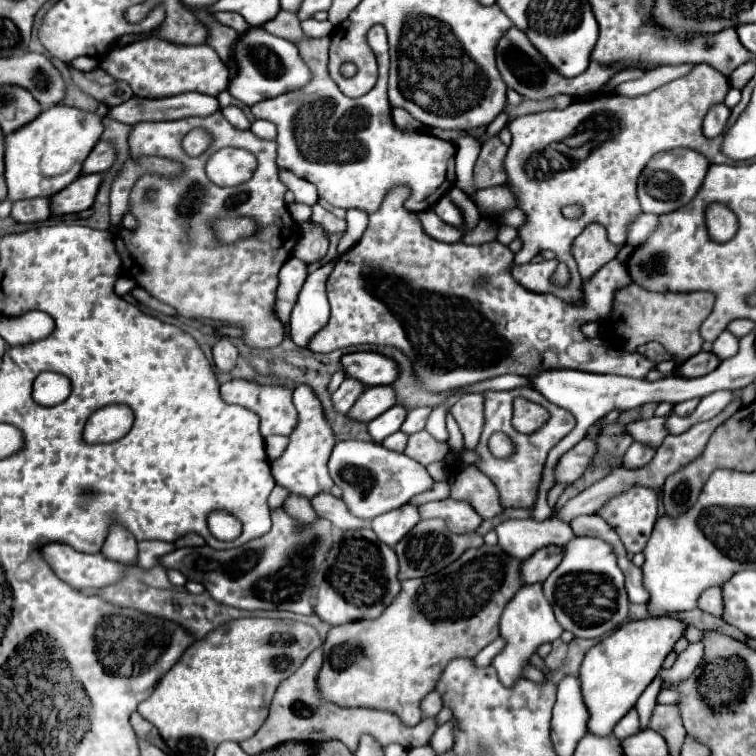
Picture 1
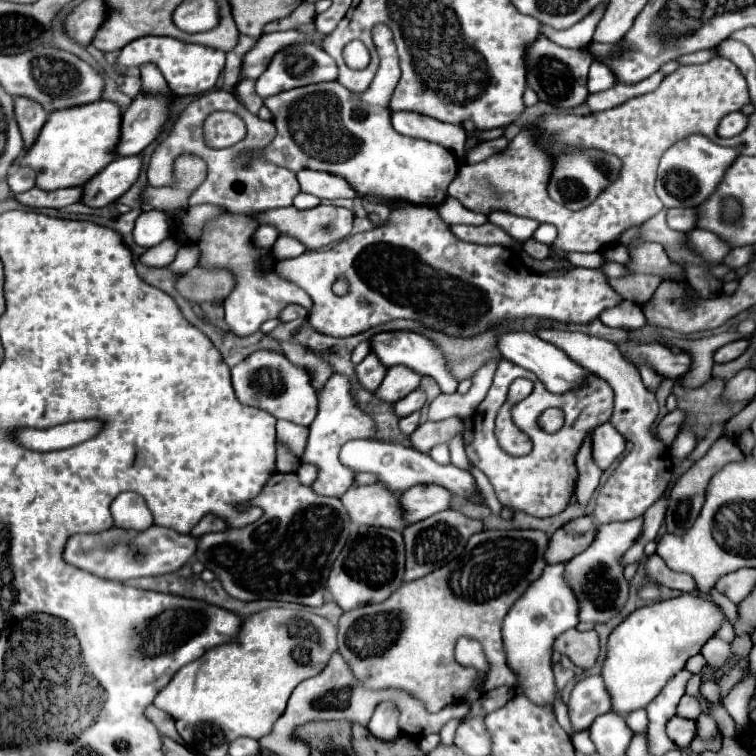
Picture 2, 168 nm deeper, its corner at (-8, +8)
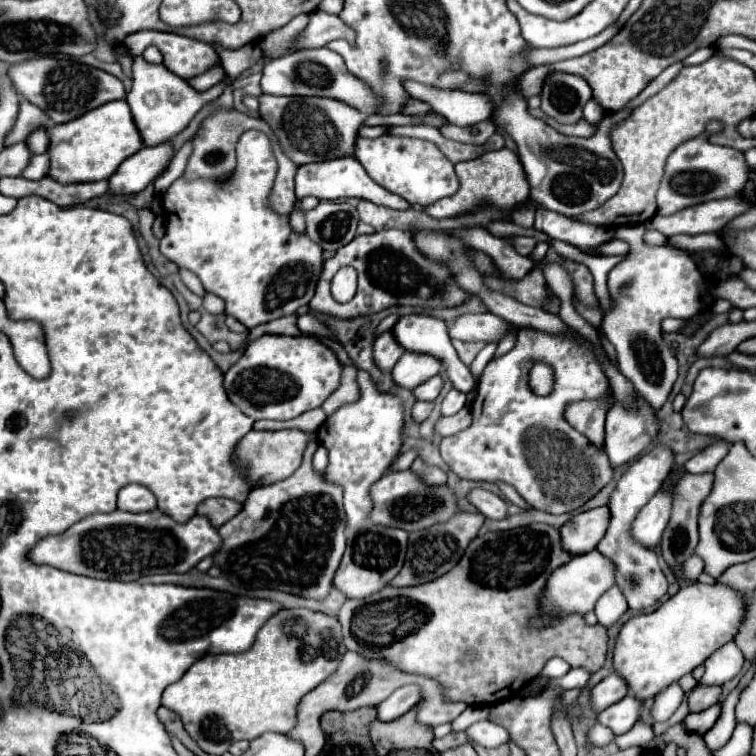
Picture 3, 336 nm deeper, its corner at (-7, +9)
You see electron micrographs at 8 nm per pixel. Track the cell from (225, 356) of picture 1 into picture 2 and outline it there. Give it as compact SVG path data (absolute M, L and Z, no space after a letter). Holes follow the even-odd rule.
M225 213L219 219L211 221L201 235L201 241L197 247L201 249L201 261L203 267L227 267L237 275L237 285L233 293L225 299L225 321L229 325L229 331L235 337L247 337L259 331L259 325L267 319L275 319L279 311L289 303L299 303L307 311L311 311L311 297L307 297L305 291L297 289L293 283L281 279L275 271L269 275L257 273L257 259L263 255L269 255L271 251L257 249L251 245L251 235L257 229L257 223L251 217Z

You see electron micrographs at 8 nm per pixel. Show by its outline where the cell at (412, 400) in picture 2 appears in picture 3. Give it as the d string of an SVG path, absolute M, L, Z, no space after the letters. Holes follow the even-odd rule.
M434 376L434 378L426 380L424 384L420 384L418 388L414 388L414 394L418 400L436 400L436 396L442 390L442 384L444 384L444 380L440 376Z

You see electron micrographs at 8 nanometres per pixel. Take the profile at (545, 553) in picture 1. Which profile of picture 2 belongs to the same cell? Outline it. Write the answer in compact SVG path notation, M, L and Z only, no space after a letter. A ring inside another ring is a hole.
M591 515L571 519L569 523L559 527L551 535L547 553L545 553L547 563L553 565L553 563L571 561L571 557L585 551L593 539L595 539L595 523L593 523Z

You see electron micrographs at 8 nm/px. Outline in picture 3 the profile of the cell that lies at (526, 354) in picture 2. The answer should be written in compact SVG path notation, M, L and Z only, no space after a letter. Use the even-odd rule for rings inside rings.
M484 312L484 314L462 314L454 320L448 328L450 338L464 340L464 342L498 342L500 336L510 332L510 324L500 320L498 316Z

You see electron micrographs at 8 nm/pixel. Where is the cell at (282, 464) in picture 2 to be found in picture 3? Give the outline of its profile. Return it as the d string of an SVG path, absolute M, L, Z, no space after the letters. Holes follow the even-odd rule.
M250 430L238 442L238 446L234 450L234 460L246 470L246 480L248 480L250 488L276 484L278 480L284 480L300 466L302 454L310 440L318 440L316 432L302 432L302 430L278 430L278 432L262 430L262 432L258 432L258 430Z

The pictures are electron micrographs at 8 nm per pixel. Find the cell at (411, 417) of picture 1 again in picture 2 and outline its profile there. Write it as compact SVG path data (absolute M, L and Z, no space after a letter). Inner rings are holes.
M497 359L487 361L479 371L485 371L485 375L475 375L473 385L469 389L469 393L459 395L445 395L441 393L439 397L435 397L429 405L427 411L427 419L429 421L441 421L441 419L449 419L449 417L471 417L477 409L477 405L483 401L483 397L487 395L487 389L491 385L493 373L497 369Z

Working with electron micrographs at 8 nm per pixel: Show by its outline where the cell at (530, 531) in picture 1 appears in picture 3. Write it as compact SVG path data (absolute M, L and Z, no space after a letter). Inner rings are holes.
M478 488L478 490L474 490L474 494L470 492L468 498L480 510L480 514L484 514L490 520L500 520L500 518L506 518L508 515L507 502L500 498L500 496L496 496L494 492Z

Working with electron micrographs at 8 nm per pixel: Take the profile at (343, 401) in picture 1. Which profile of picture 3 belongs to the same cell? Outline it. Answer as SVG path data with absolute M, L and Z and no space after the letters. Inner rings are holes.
M392 330L382 332L374 342L374 360L382 370L392 370L392 366L400 360L406 350L394 340Z

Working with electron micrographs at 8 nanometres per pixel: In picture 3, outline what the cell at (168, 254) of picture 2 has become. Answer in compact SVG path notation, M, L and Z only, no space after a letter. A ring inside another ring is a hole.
M179 269L179 274L183 279L184 284L192 291L196 296L200 296L200 298L204 298L204 294L206 294L206 290L204 290L204 286L198 279L198 277L192 272Z

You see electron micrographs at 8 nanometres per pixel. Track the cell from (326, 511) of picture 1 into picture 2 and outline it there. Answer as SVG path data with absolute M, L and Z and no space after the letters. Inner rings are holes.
M365 485L345 491L341 497L349 517L357 525L375 525L375 527L389 527L389 529L403 529L399 497L389 493L383 485Z

